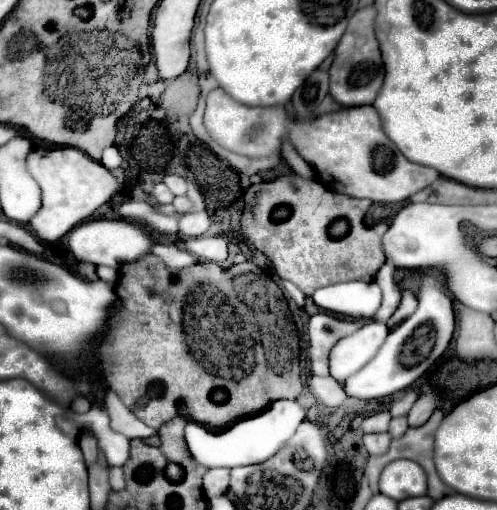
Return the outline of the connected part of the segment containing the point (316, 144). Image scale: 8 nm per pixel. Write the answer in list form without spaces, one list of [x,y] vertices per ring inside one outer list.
[[[218,87],[218,89],[212,89],[208,93],[208,97],[206,97],[204,127],[218,145],[222,145],[224,149],[228,149],[232,153],[252,157],[252,159],[270,157],[274,153],[280,153],[282,143],[288,141],[304,157],[304,161],[314,167],[314,171],[318,173],[318,179],[322,181],[322,185],[326,189],[332,189],[336,193],[344,193],[344,195],[350,195],[350,197],[358,197],[358,199],[370,199],[374,203],[400,203],[400,201],[406,201],[410,195],[422,191],[424,187],[428,187],[432,181],[438,179],[436,169],[416,165],[416,163],[408,161],[398,151],[398,147],[382,131],[380,115],[374,111],[372,105],[350,107],[350,109],[340,109],[340,111],[334,111],[334,113],[324,113],[324,115],[318,115],[316,119],[312,119],[312,123],[296,123],[296,119],[292,119],[286,113],[284,107],[248,107],[248,105],[242,105],[242,103],[234,101],[224,89]]]

